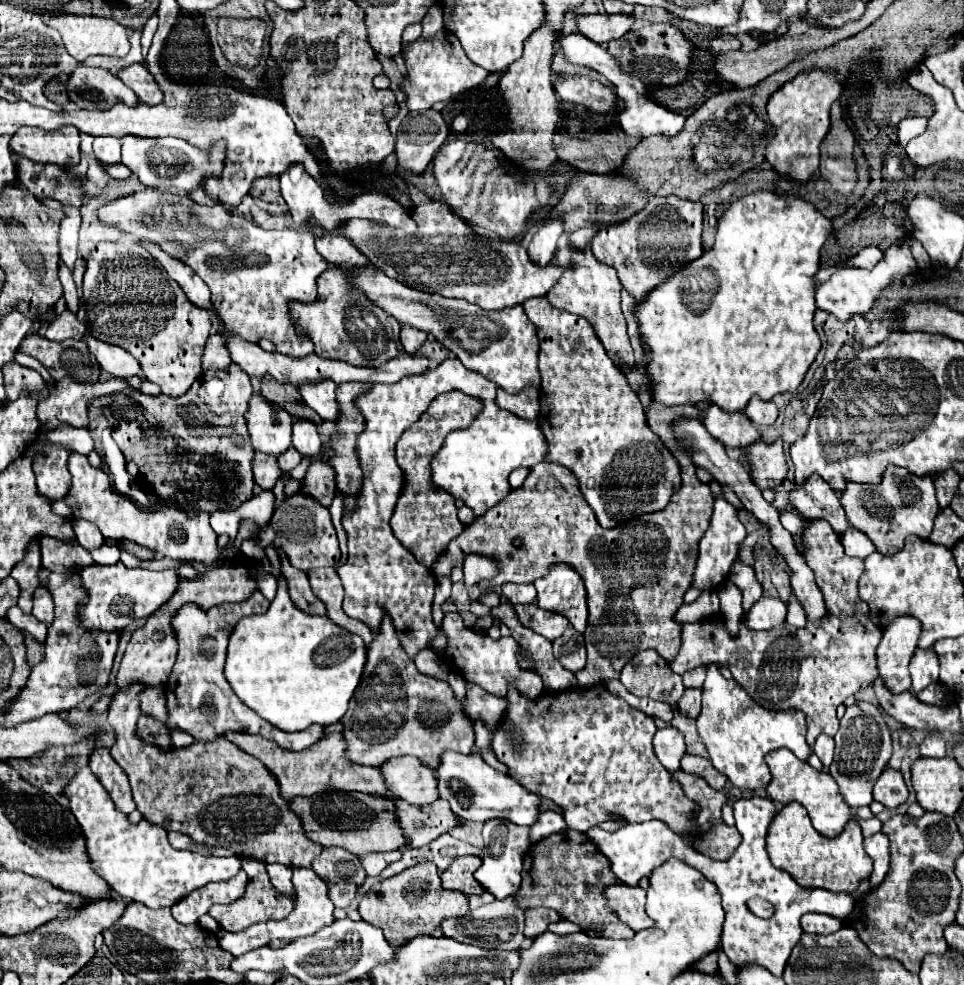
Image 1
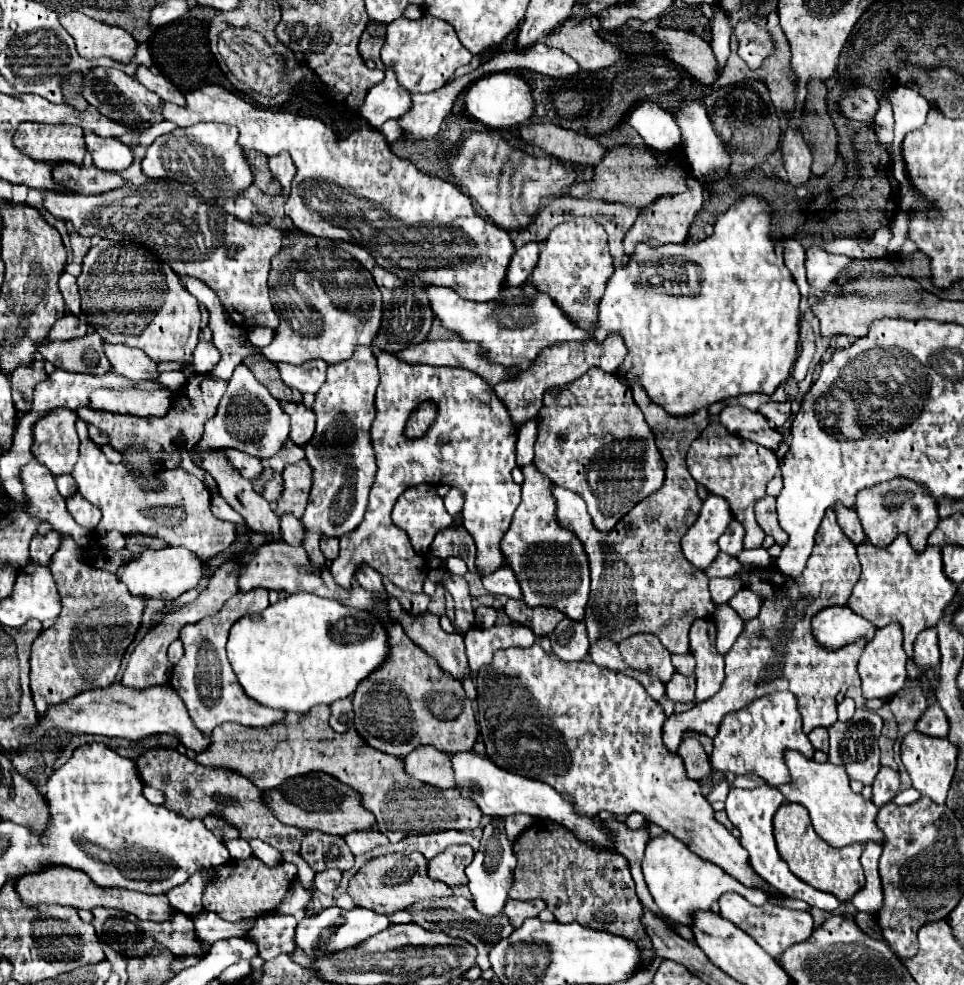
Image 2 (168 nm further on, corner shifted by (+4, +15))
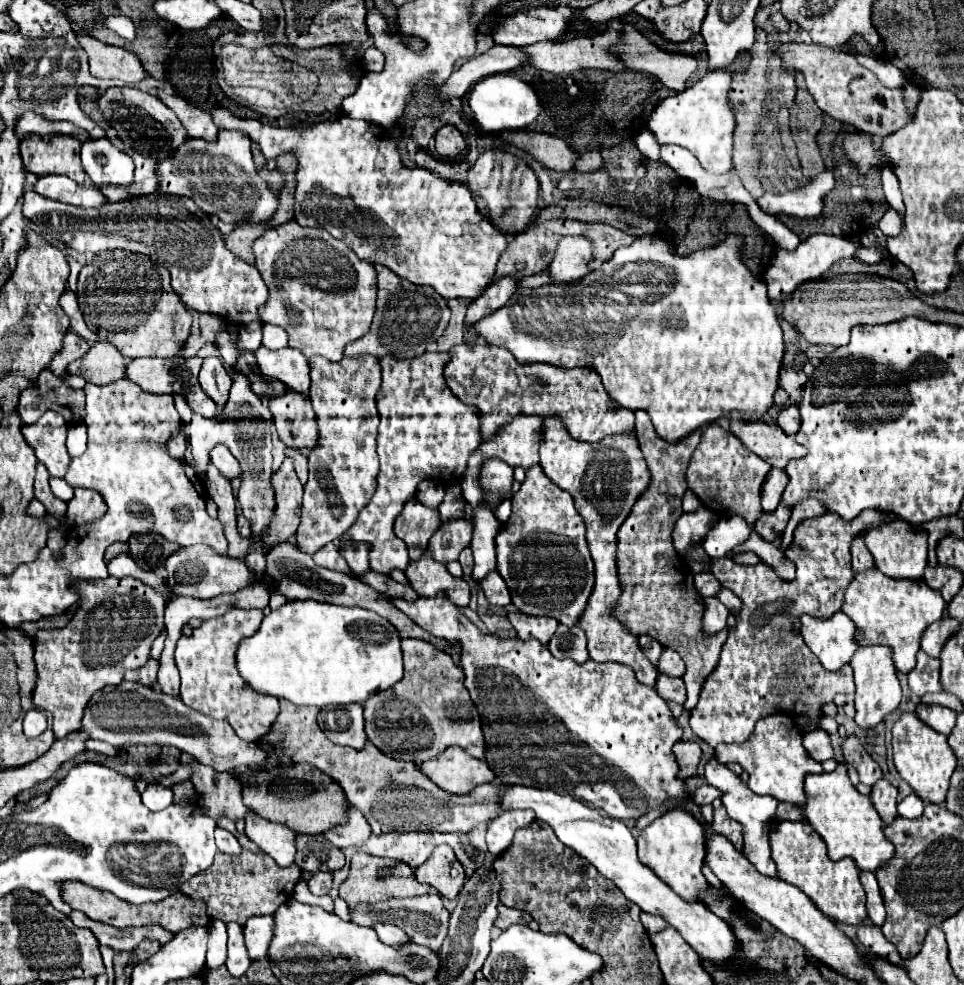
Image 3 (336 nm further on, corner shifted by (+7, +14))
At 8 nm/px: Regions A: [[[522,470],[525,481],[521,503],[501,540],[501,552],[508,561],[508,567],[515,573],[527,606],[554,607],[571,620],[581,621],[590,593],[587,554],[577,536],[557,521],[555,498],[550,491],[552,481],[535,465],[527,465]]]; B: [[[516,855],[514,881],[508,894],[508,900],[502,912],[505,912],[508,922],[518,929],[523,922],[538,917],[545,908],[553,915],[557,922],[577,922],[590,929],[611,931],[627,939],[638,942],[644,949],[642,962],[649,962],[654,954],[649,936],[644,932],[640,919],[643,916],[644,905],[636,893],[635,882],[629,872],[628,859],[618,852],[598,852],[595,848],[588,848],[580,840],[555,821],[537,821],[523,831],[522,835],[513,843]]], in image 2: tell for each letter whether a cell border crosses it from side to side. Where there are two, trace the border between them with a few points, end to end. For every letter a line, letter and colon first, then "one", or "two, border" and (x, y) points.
A: one
B: two, border (508, 898), (523, 900), (538, 898), (547, 907)

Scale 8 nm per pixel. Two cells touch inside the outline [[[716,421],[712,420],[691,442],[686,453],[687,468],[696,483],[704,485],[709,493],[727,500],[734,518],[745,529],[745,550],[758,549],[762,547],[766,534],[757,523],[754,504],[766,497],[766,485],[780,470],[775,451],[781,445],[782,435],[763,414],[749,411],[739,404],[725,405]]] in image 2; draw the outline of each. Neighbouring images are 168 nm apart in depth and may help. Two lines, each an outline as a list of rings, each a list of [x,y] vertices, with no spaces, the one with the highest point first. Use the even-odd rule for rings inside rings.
[[[739,404],[725,405],[716,421],[733,437],[754,441],[773,451],[781,445],[782,435],[778,428],[758,411],[749,411]]]
[[[712,420],[699,437],[691,442],[686,453],[686,464],[696,483],[704,485],[709,493],[727,500],[734,518],[738,519],[745,529],[745,550],[762,547],[766,534],[757,523],[754,504],[766,497],[766,485],[780,470],[775,451],[754,441],[733,437],[719,423]]]

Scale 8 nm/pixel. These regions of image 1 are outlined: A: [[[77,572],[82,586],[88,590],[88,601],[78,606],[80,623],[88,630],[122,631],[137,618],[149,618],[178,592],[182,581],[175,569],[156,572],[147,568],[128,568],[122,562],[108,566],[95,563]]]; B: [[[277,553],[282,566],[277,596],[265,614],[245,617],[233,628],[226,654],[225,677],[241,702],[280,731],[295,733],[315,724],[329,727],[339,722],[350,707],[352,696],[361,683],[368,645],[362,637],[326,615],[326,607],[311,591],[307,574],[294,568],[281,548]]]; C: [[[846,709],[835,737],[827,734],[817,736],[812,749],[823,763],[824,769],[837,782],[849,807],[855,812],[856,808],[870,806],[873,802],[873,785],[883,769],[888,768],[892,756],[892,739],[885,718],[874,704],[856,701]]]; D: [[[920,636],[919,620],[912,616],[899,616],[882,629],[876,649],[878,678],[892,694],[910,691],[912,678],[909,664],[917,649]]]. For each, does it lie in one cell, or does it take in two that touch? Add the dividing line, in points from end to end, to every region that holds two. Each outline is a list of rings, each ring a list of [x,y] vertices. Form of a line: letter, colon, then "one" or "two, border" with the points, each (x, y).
A: one
B: two, border (281, 579), (286, 582), (287, 594), (297, 607), (307, 613), (325, 615)
C: two, border (834, 737), (833, 758), (827, 770)
D: one

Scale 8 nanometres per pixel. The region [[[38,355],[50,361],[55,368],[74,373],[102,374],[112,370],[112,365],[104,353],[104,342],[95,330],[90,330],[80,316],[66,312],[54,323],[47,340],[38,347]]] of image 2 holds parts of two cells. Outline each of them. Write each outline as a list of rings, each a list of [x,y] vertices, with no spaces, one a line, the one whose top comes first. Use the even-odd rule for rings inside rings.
[[[66,312],[54,323],[47,335],[49,341],[75,340],[77,337],[84,337],[89,332],[88,324],[84,323],[80,316]]]
[[[95,330],[75,340],[45,340],[38,347],[38,355],[50,361],[55,368],[74,373],[102,374],[112,370],[104,353],[104,342]]]

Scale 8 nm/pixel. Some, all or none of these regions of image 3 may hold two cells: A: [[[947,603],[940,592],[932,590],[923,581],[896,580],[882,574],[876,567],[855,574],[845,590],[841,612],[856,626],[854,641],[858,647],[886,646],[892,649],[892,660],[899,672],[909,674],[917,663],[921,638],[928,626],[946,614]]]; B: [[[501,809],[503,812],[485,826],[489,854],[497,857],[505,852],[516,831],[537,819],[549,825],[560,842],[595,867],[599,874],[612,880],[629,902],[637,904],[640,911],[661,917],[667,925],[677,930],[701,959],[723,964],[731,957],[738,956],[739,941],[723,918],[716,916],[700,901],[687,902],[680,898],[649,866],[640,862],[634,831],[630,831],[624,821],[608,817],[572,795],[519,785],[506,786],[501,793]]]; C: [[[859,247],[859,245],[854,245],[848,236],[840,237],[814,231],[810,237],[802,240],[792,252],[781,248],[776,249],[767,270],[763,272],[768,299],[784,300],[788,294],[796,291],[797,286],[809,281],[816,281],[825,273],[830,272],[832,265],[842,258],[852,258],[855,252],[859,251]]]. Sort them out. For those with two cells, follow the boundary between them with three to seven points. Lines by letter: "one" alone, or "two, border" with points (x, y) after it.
A: one
B: two, border (503, 811), (513, 808), (528, 808), (536, 818)
C: one

